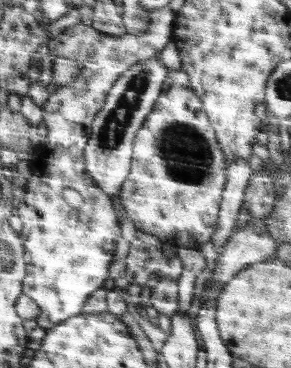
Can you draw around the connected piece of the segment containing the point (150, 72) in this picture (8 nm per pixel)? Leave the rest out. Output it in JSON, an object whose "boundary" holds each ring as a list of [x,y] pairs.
{"boundary":[[[157,57],[137,61],[124,71],[107,94],[105,104],[95,115],[87,147],[85,169],[107,195],[118,194],[127,179],[132,163],[132,146],[135,134],[143,126],[148,114],[153,111],[161,96],[162,85],[170,70]]]}

